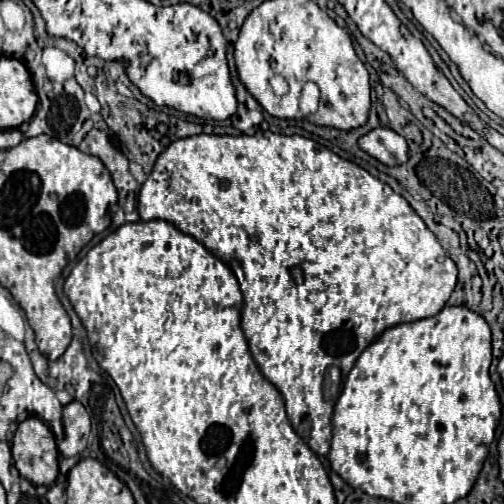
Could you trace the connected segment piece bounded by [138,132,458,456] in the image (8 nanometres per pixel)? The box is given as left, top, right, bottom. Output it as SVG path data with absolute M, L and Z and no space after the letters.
M256 132L254 136L218 136L218 134L196 134L188 138L180 138L172 142L156 160L148 180L142 184L142 190L138 194L138 214L142 220L166 220L174 224L184 234L196 238L200 244L204 244L216 258L220 258L224 264L228 264L238 282L244 296L244 310L242 310L242 330L248 340L252 358L256 360L260 372L282 392L286 400L286 412L290 418L292 428L300 438L318 454L326 456L330 450L332 440L332 410L338 400L338 388L334 384L328 384L330 370L340 370L340 380L348 376L354 362L362 354L362 350L374 342L386 328L396 326L400 322L414 322L420 318L436 316L448 302L454 286L456 286L456 268L452 260L448 258L448 252L440 246L438 238L428 230L428 226L422 222L422 218L412 210L412 206L396 194L388 184L380 182L372 174L368 174L358 164L340 158L326 146L320 146L318 142L304 138L300 135L286 136L272 132Z

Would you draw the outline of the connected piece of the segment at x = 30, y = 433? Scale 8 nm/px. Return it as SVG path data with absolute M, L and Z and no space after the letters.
M36 416L18 424L12 440L12 460L18 472L32 484L54 484L58 476L58 448L52 430Z

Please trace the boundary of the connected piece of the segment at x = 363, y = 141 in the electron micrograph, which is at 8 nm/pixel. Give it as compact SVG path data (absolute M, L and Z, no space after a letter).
M386 126L374 128L368 134L360 136L358 146L386 166L400 166L408 160L406 140Z

